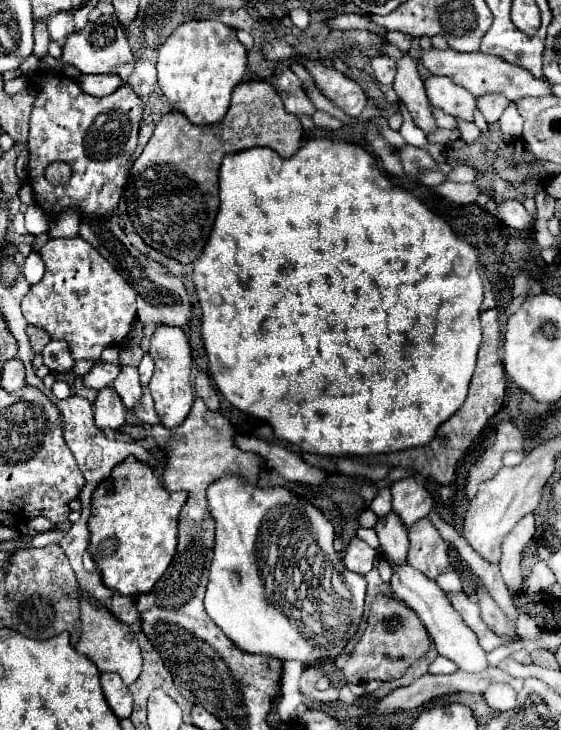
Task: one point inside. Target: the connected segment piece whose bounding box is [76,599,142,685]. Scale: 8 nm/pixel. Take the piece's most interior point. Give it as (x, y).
(107, 641)

